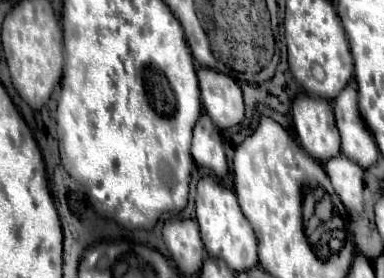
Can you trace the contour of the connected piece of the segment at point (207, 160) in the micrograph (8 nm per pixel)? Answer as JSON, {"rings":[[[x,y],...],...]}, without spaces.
{"rings":[[[203,112],[193,130],[191,156],[199,168],[211,170],[213,176],[223,178],[227,174],[227,158],[223,150],[223,140],[219,130],[209,122],[209,116]]]}

